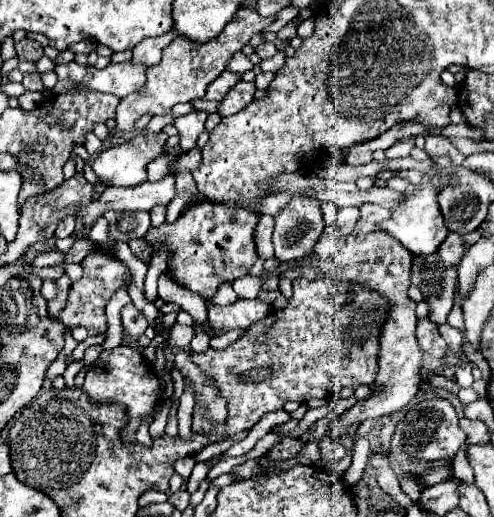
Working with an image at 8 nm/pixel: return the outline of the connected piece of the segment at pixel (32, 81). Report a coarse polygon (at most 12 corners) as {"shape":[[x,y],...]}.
{"shape":[[39,73],[25,75],[21,85],[25,91],[43,91]]}

